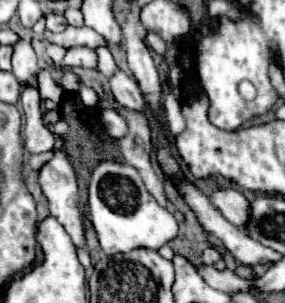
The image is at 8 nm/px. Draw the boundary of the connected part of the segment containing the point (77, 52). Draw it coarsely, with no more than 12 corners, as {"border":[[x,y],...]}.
{"border":[[73,47],[65,53],[65,67],[97,69],[91,47]]}

